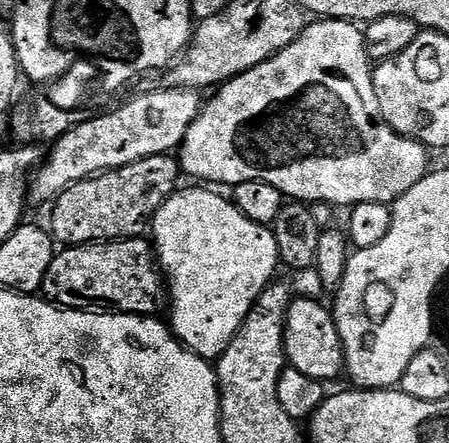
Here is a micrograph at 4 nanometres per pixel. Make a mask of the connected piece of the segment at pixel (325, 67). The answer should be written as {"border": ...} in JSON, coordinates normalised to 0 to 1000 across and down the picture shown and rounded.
{"border":[[[719,41],[697,45],[682,56],[677,72],[639,108],[630,108],[610,131],[599,131],[586,144],[541,163],[532,172],[510,178],[481,205],[474,223],[459,228],[448,251],[434,262],[425,289],[416,289],[416,307],[403,318],[399,332],[399,363],[403,381],[414,395],[430,402],[450,402],[450,413],[483,415],[494,411],[503,424],[517,424],[541,415],[550,406],[586,406],[586,415],[606,415],[621,424],[621,433],[635,438],[637,449],[659,451],[670,460],[704,460],[728,456],[735,467],[768,465],[784,470],[811,456],[864,456],[884,454],[933,406],[942,406],[958,391],[958,341],[940,321],[927,321],[922,312],[898,307],[853,271],[853,253],[844,253],[844,217],[835,217],[835,190],[831,187],[833,151],[826,147],[822,122],[813,113],[813,81],[806,61],[791,50],[766,50],[753,41]]]}

